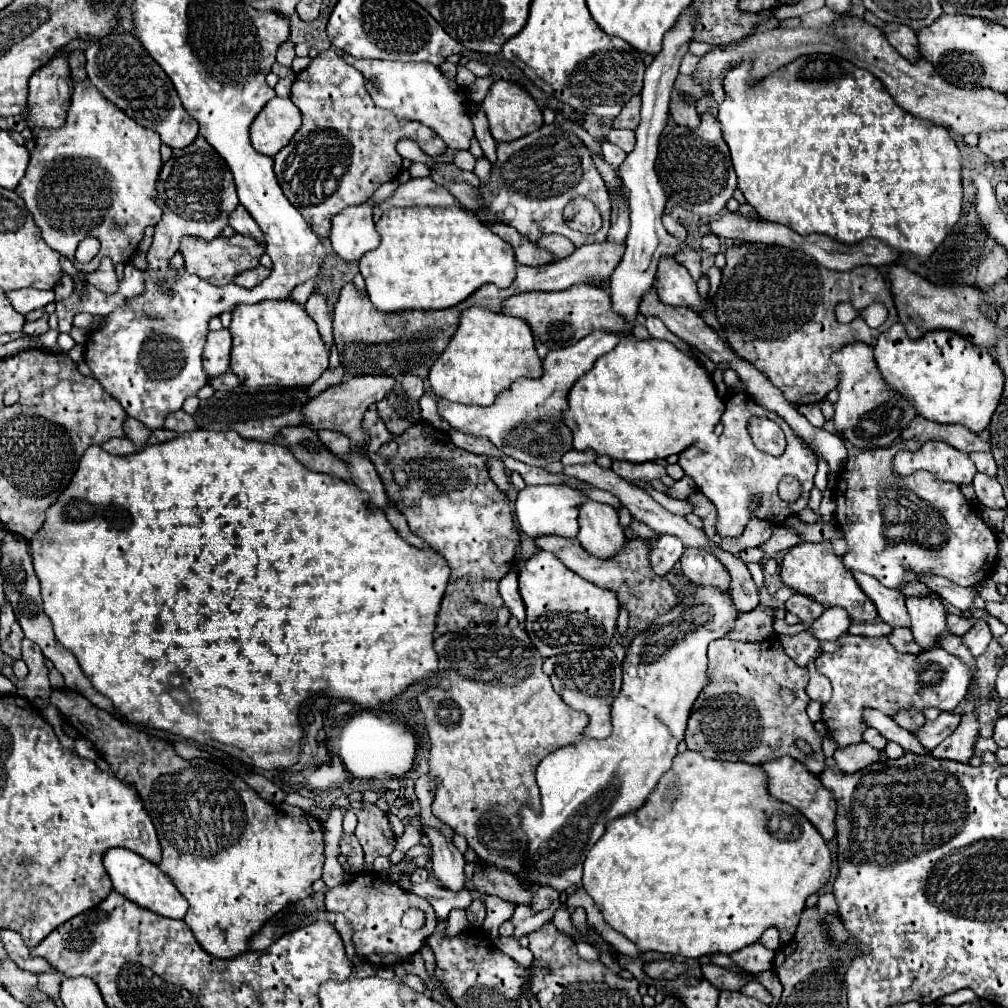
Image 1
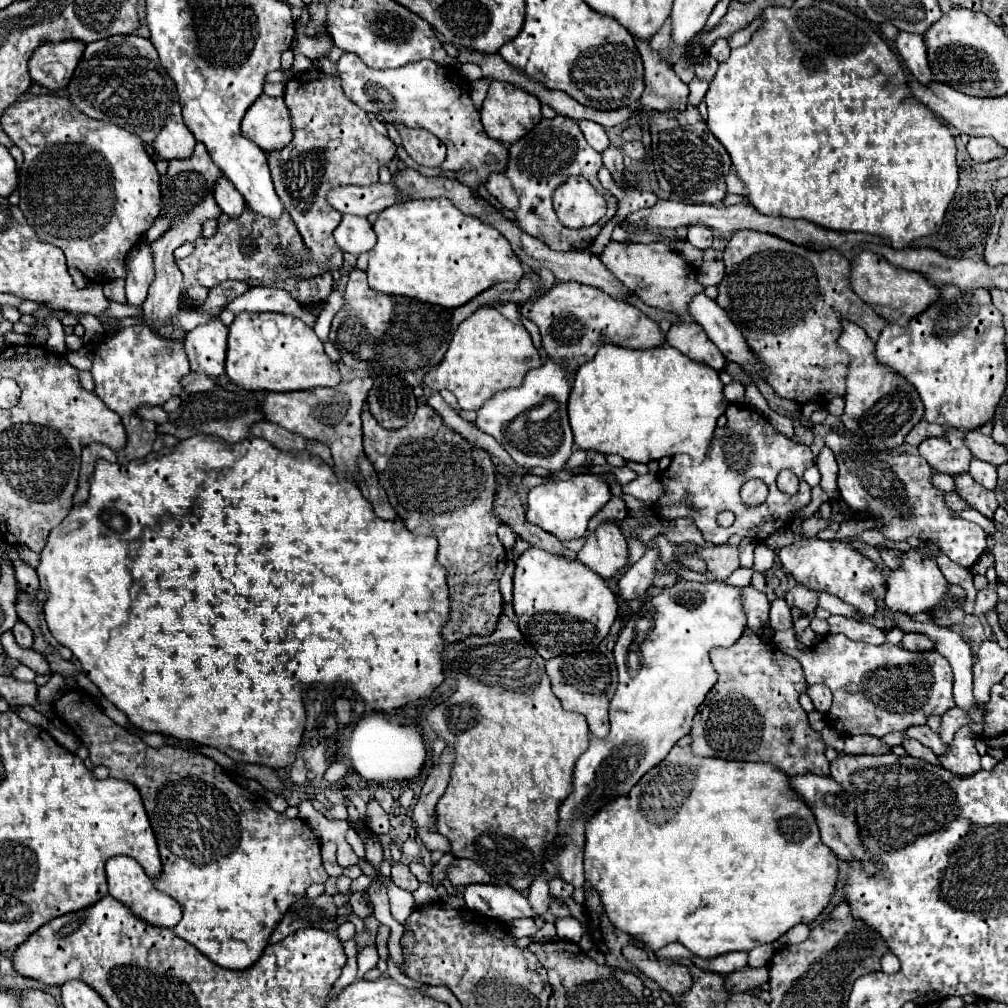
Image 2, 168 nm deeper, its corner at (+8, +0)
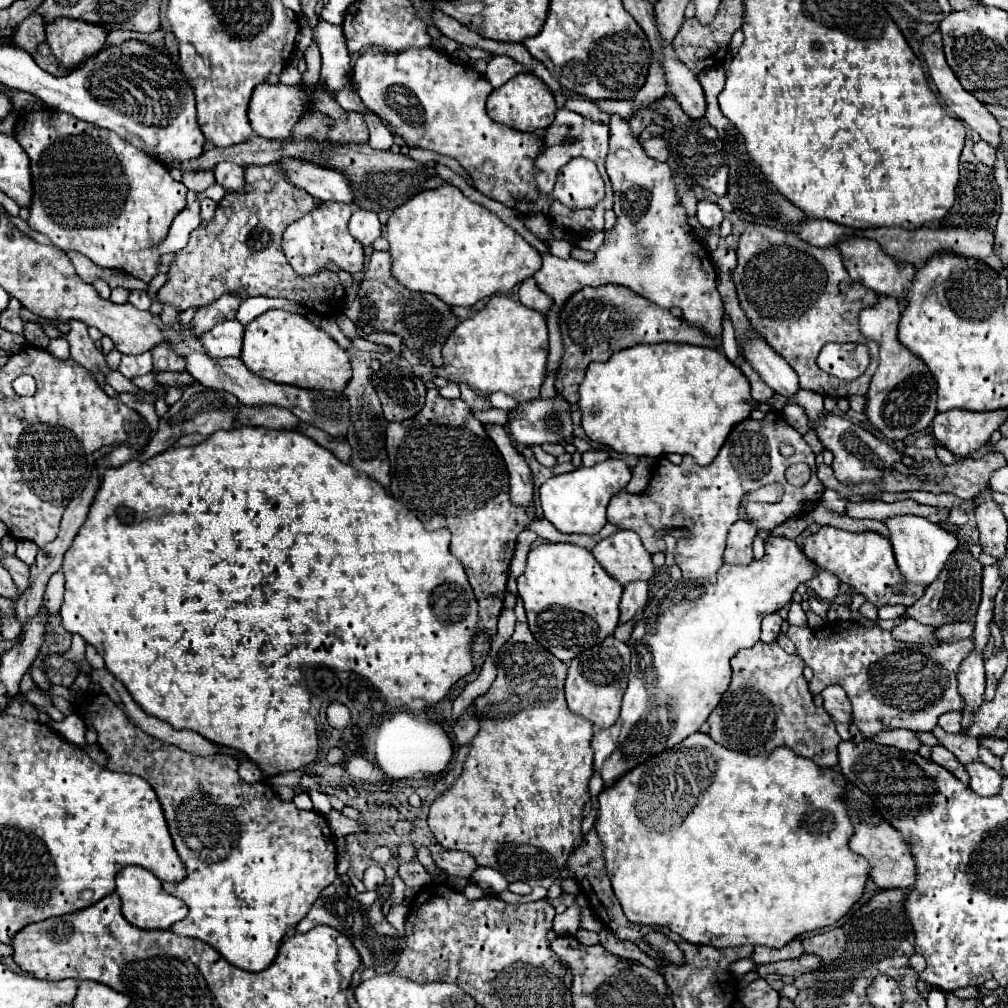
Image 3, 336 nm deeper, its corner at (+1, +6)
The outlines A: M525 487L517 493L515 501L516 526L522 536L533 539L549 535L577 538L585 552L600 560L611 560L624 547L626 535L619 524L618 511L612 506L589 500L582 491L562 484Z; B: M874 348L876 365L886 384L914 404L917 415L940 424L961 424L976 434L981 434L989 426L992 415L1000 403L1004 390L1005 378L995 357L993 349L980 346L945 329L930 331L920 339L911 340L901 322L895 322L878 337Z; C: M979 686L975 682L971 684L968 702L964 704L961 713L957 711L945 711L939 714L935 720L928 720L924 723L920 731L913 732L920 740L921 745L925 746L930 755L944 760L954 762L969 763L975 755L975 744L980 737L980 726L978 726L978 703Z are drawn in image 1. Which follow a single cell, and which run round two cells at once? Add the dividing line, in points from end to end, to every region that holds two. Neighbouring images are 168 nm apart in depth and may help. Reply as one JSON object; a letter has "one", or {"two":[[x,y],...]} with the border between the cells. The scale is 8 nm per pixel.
{"A":{"two":[[588,500],[578,510],[577,537]]},"B":"one","C":{"two":[[961,713],[959,723],[954,731],[930,751]]}}

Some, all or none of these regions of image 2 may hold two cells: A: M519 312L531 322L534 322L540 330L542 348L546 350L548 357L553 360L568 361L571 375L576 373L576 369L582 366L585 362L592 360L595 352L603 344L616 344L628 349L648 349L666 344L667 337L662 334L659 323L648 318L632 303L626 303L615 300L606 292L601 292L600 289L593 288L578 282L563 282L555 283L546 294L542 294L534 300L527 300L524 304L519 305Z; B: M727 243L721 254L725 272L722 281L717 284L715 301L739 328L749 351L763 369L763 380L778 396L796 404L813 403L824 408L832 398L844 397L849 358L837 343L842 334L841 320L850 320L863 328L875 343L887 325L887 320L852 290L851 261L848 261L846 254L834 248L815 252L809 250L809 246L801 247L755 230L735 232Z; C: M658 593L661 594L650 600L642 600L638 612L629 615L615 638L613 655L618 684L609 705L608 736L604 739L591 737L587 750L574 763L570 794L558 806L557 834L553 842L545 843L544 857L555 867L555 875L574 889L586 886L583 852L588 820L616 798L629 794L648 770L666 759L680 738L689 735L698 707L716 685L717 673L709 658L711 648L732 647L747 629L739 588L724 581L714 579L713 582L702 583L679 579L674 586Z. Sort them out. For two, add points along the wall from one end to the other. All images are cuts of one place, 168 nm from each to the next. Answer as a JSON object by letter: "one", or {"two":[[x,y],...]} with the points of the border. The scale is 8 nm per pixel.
{"A":"one","B":"one","C":"one"}

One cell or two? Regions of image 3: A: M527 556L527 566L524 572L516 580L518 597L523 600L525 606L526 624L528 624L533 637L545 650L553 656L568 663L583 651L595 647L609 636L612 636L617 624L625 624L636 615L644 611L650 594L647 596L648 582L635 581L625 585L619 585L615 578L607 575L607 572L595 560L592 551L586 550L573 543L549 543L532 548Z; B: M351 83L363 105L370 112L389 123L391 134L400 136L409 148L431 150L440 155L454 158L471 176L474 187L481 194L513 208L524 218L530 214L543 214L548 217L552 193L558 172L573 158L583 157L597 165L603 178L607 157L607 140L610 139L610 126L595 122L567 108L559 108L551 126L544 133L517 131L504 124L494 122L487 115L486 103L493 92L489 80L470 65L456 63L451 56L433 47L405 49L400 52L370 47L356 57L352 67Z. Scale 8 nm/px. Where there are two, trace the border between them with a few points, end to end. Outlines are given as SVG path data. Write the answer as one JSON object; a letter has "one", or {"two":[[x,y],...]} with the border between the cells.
{"A":{"two":[[624,587],[619,603],[619,622]]},"B":{"two":[[541,134],[543,149],[535,159],[535,185],[543,193],[551,195]]}}

